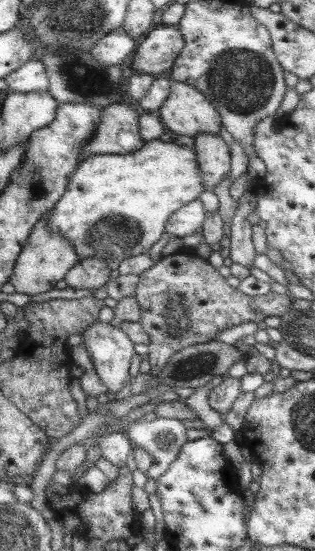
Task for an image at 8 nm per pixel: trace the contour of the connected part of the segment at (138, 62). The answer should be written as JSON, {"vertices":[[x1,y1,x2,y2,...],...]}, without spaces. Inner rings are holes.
{"vertices":[[161,24,137,48,130,71,156,77,174,67,185,47,186,40,178,28]]}

